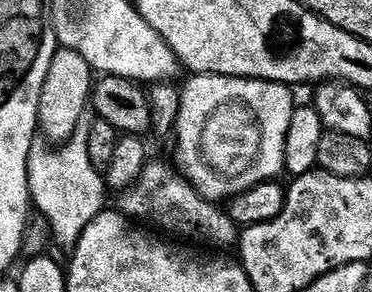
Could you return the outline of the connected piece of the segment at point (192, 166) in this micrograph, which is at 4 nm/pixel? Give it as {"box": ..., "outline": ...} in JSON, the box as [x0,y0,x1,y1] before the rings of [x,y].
{"box":[172,74,294,202],"outline":[[[194,74],[189,79],[191,80],[187,82],[186,89],[181,89],[178,115],[172,124],[174,136],[178,139],[178,149],[174,152],[175,161],[173,160],[173,163],[176,165],[182,179],[195,188],[205,200],[211,202],[221,202],[220,200],[230,202],[237,197],[243,196],[245,192],[252,190],[256,186],[277,181],[279,179],[278,175],[283,175],[286,172],[286,135],[292,126],[292,114],[294,113],[292,103],[290,104],[291,89],[284,84],[270,84],[267,80],[245,80],[235,76],[204,76]]]}

